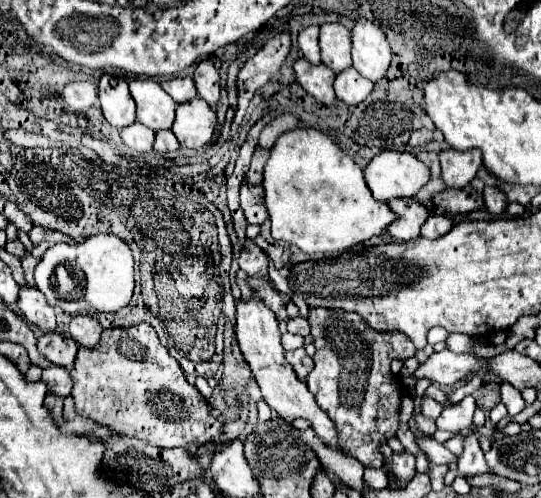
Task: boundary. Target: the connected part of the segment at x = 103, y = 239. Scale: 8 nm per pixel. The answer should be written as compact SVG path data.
M95 235L83 243L51 245L41 257L41 263L35 267L35 285L47 297L49 305L69 315L91 311L119 311L131 301L133 295L133 253L129 245L117 235Z

